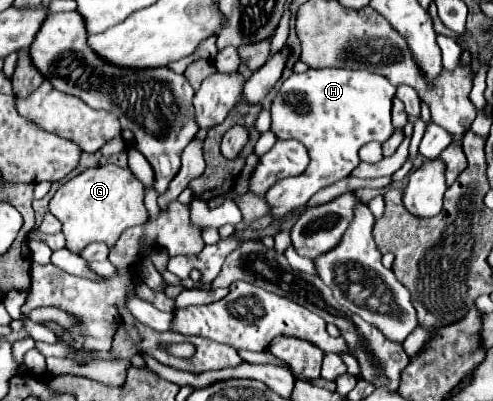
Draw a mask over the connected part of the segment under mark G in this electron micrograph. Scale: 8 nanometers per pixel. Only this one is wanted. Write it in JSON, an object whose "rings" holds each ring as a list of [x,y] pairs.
{"rings":[[[115,164],[87,168],[79,176],[67,180],[51,198],[49,212],[63,224],[65,248],[79,254],[89,242],[107,242],[109,248],[115,246],[119,236],[131,228],[147,222],[147,210],[143,204],[145,186],[133,176],[133,172]]]}

